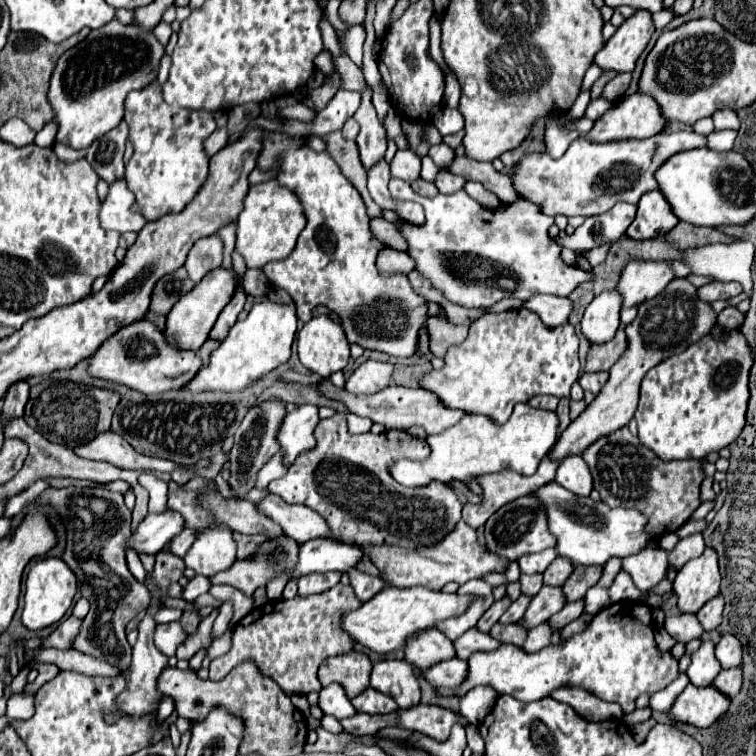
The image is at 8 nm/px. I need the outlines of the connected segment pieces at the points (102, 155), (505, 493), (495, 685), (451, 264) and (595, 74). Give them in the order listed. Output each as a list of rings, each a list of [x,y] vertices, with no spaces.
[[[121,121],[119,127],[103,135],[99,141],[93,141],[91,147],[87,149],[71,149],[63,143],[55,143],[55,153],[61,161],[73,163],[77,159],[87,159],[89,165],[95,169],[99,179],[103,179],[107,185],[113,185],[115,181],[123,179],[125,163],[123,163],[123,151],[125,151],[125,141],[129,135],[129,127],[125,121]]]
[[[543,457],[543,461],[539,463],[539,469],[531,477],[519,475],[511,469],[479,477],[479,483],[483,487],[483,501],[479,505],[467,503],[463,507],[463,521],[467,525],[471,525],[473,529],[479,529],[481,525],[487,523],[487,519],[497,509],[501,509],[501,505],[507,505],[507,503],[515,501],[517,497],[531,495],[541,485],[551,483],[555,479],[555,471],[557,471],[559,463],[561,461]]]
[[[615,603],[599,611],[585,631],[573,635],[565,645],[549,645],[537,653],[525,653],[515,645],[497,651],[477,652],[467,659],[467,677],[455,689],[435,689],[439,697],[463,697],[477,685],[489,685],[499,695],[511,695],[519,701],[537,701],[553,689],[577,685],[603,701],[619,703],[623,715],[635,711],[635,699],[641,693],[653,695],[677,679],[679,669],[671,653],[659,653],[653,639],[651,609],[643,603]]]
[[[391,179],[389,189],[391,189],[391,195],[393,195],[395,199],[401,199],[401,201],[415,201],[415,203],[423,205],[423,209],[425,209],[425,219],[427,219],[425,225],[417,227],[417,225],[411,225],[411,223],[405,223],[405,221],[403,221],[403,229],[401,229],[401,231],[403,231],[403,235],[405,235],[407,241],[409,241],[409,255],[417,261],[417,271],[423,273],[437,289],[441,289],[443,295],[445,295],[451,303],[455,303],[455,305],[469,307],[469,309],[479,309],[479,307],[491,307],[491,305],[495,305],[497,301],[501,301],[501,299],[505,299],[505,297],[515,297],[515,299],[523,299],[523,301],[529,299],[529,297],[533,297],[533,295],[569,297],[571,291],[573,291],[579,283],[585,283],[585,281],[591,281],[591,279],[593,279],[593,273],[591,273],[591,271],[575,269],[575,267],[569,267],[569,265],[563,263],[563,259],[561,259],[561,245],[555,243],[555,241],[547,235],[547,229],[554,224],[554,218],[543,215],[543,213],[539,211],[539,207],[535,207],[535,205],[531,205],[531,203],[515,201],[513,205],[507,205],[507,207],[503,207],[503,209],[485,209],[485,207],[481,207],[475,199],[471,199],[463,189],[457,191],[457,193],[453,193],[453,195],[441,195],[441,193],[439,193],[437,197],[427,199],[427,197],[417,195],[417,193],[411,189],[411,185],[409,185],[407,181],[401,181],[401,179]]]
[[[593,63],[591,67],[589,67],[589,71],[585,73],[585,79],[583,79],[583,85],[581,85],[581,91],[589,91],[591,89],[591,85],[597,81],[601,77],[601,69]]]

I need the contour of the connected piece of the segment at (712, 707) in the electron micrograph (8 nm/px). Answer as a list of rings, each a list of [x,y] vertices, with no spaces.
[[[687,685],[669,709],[673,723],[687,723],[699,729],[709,727],[729,707],[729,697],[709,687]]]

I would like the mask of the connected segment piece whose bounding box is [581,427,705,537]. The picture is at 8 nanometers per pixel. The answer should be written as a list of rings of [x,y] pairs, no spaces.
[[[627,427],[601,437],[589,445],[581,457],[591,469],[593,485],[601,495],[601,501],[609,507],[631,507],[647,515],[647,533],[663,537],[675,533],[687,523],[693,511],[701,505],[699,485],[705,479],[703,461],[661,461],[655,453],[641,445],[639,437],[631,435]]]

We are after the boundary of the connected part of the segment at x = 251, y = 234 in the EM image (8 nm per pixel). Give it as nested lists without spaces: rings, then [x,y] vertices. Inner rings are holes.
[[[265,181],[253,185],[245,197],[245,209],[237,219],[237,245],[235,249],[245,257],[247,267],[261,269],[269,261],[285,259],[295,249],[297,237],[305,227],[305,213],[299,197],[279,185],[279,181]]]

